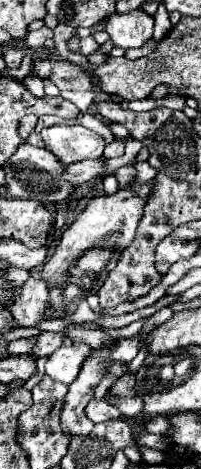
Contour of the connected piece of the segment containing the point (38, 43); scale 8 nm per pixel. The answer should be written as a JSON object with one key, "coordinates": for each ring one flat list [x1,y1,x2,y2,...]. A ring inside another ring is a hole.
{"coordinates":[[43,26,43,28,39,28,37,32,29,32,29,34,27,34,27,46,29,46,31,50,39,50,47,38,53,38,53,30,47,28,47,26]]}

